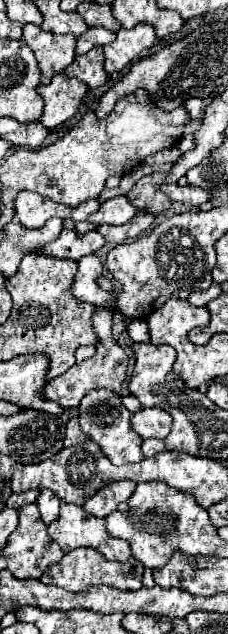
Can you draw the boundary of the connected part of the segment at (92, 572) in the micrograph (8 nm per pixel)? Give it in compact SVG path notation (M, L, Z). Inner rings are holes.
M75 548L75 550L67 552L61 562L47 568L47 572L41 576L41 582L61 586L69 592L79 592L93 584L105 584L109 588L119 588L119 590L137 590L143 586L143 582L141 582L143 570L145 570L145 566L135 558L129 558L127 562L109 562L91 548Z

